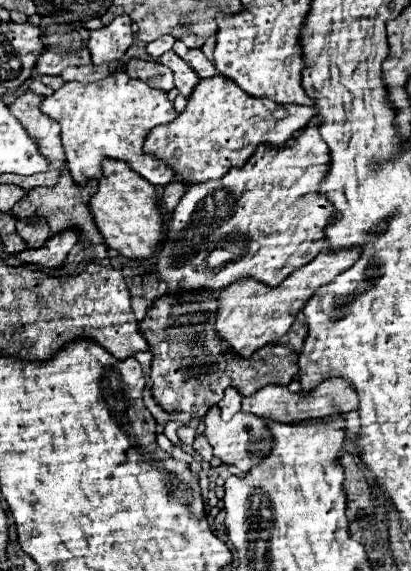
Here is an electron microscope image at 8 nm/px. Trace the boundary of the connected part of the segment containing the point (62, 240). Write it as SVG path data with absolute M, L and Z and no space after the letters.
M68 228L66 232L58 232L58 234L50 236L42 248L26 248L26 250L18 252L16 256L28 264L40 264L40 266L54 268L64 262L70 248L78 242L78 238L80 238L78 230Z

